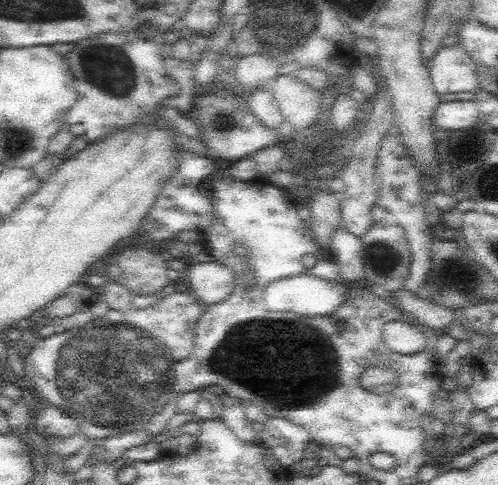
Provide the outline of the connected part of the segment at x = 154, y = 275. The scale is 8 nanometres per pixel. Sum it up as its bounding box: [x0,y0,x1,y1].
[119,248,171,296]

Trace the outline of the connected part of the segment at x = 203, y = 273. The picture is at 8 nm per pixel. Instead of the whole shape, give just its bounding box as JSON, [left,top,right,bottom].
[187,260,237,308]

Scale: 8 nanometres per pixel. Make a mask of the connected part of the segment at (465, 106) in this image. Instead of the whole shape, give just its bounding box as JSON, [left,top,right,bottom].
[432,100,482,130]

